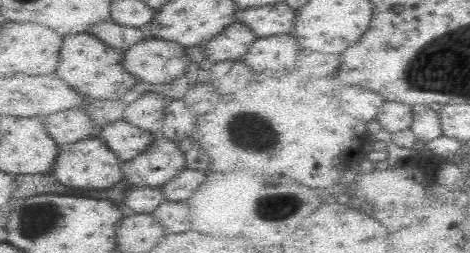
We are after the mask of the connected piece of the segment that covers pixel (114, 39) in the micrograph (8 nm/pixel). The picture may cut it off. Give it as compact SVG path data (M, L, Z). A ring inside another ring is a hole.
M102 21L90 28L104 44L112 46L115 50L126 51L138 41L148 37L147 30L137 27L124 27L114 21Z

